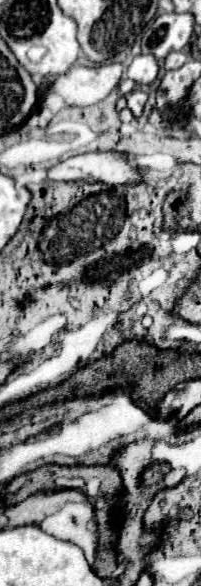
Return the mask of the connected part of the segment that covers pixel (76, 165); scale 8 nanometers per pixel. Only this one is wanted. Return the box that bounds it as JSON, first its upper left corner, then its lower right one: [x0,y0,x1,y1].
[48,152,138,184]

